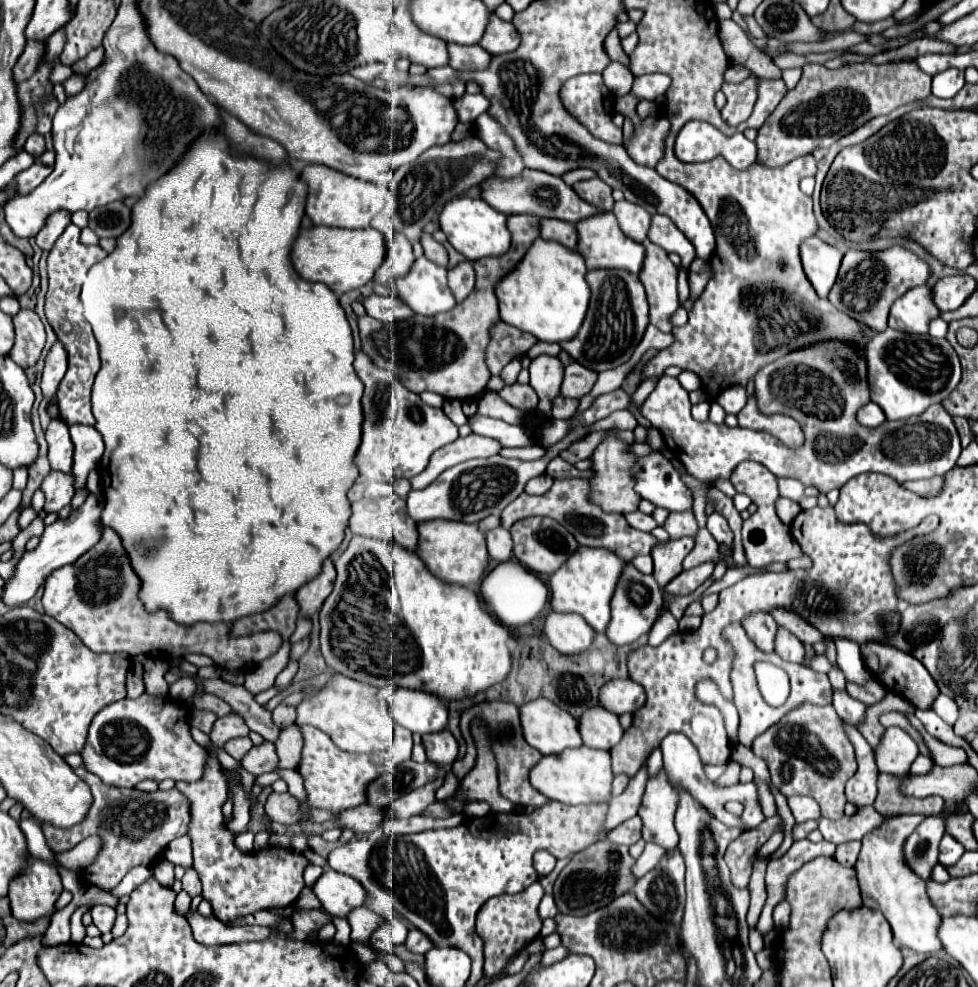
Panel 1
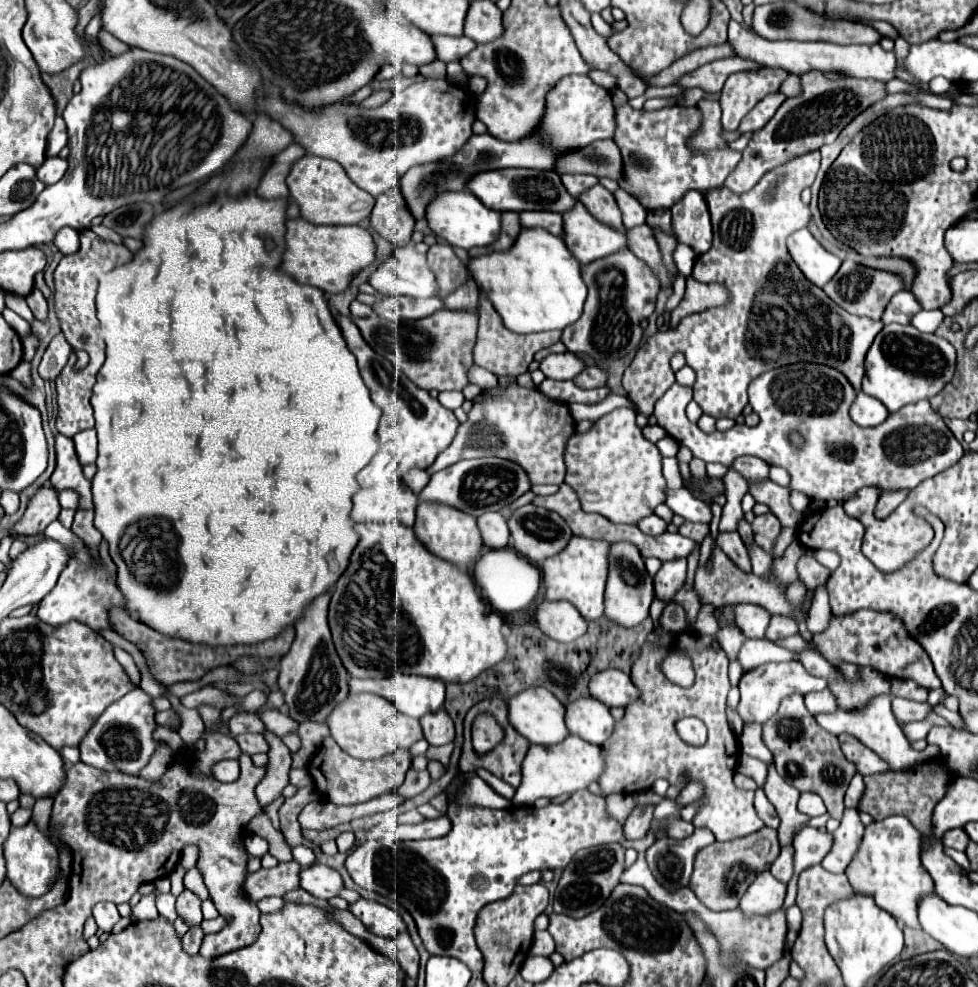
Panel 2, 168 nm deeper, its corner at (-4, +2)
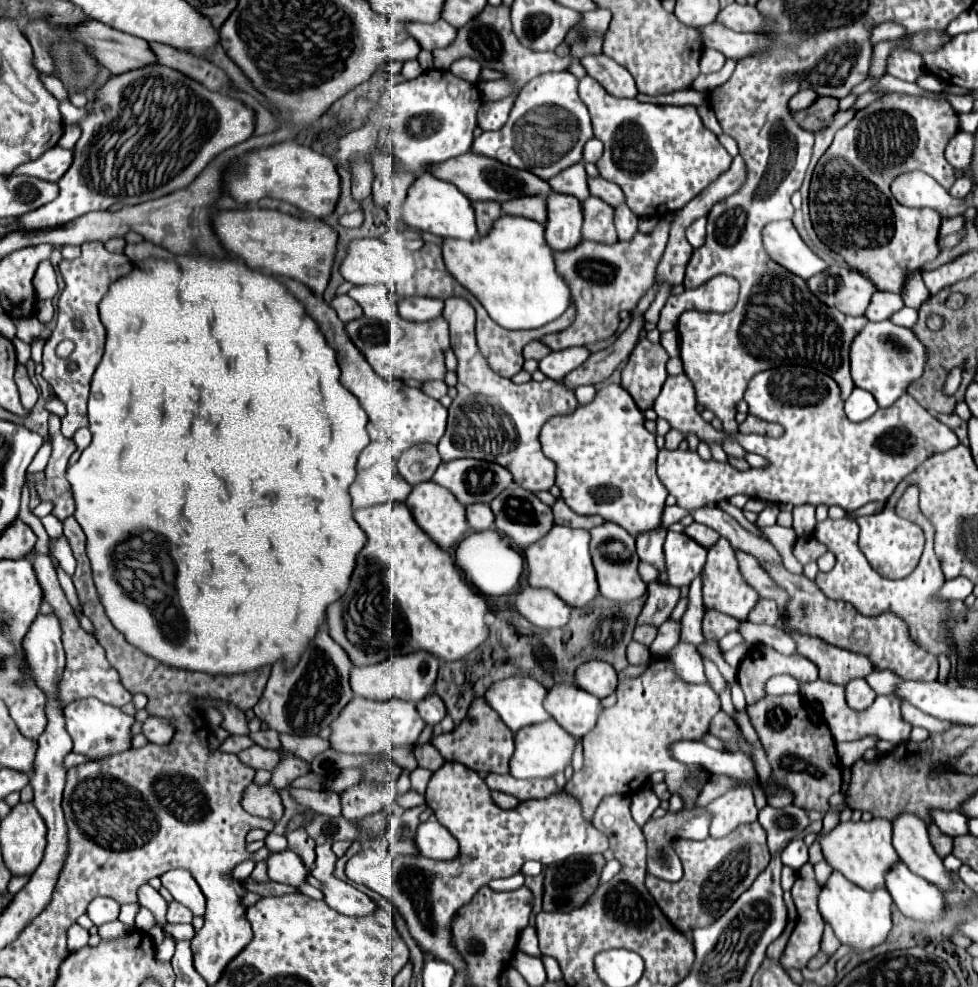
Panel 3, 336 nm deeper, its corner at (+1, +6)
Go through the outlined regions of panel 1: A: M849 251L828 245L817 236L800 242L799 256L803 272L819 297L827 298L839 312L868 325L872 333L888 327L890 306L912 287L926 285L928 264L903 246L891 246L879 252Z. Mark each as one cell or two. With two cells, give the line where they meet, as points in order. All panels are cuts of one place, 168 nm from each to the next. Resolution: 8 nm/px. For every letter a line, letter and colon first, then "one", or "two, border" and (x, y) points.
A: two, border (844, 251), (837, 275), (827, 293), (827, 297)

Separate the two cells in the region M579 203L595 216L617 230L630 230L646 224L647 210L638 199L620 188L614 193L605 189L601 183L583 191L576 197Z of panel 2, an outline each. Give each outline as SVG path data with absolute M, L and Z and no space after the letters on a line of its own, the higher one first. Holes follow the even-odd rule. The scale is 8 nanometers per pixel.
M601 183L586 189L576 199L585 206L591 215L595 216L595 219L602 220L602 223L606 223L617 230L624 228L622 213L613 193L605 189Z
M620 188L613 193L622 213L623 230L630 230L638 225L646 224L647 210L638 199Z

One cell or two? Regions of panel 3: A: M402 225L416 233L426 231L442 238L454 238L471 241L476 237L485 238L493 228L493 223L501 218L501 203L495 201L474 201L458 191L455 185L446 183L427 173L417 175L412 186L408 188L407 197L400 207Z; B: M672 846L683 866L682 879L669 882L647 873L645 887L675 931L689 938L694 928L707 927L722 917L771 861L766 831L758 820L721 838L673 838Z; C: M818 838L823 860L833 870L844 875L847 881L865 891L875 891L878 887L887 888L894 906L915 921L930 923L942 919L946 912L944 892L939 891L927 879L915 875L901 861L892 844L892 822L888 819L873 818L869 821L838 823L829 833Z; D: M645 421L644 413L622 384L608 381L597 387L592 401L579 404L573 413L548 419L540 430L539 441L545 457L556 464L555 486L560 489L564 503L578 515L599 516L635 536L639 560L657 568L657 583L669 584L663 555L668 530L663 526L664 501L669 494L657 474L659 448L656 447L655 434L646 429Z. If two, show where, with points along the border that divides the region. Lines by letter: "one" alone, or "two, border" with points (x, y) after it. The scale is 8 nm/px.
A: two, border (472, 203), (474, 219), (478, 235)
B: one
C: two, border (900, 860), (884, 874), (885, 887)
D: two, border (663, 527), (649, 531), (635, 536)

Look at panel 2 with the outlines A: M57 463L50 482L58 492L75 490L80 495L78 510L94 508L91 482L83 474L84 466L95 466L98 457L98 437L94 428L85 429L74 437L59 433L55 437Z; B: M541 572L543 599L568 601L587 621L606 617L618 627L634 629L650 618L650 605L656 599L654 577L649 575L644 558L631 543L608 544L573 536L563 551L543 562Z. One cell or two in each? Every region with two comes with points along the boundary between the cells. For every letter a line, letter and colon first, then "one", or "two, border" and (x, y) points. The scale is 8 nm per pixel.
A: two, border (72, 438), (76, 456), (83, 466)
B: two, border (610, 544), (607, 578), (603, 592), (604, 616)

